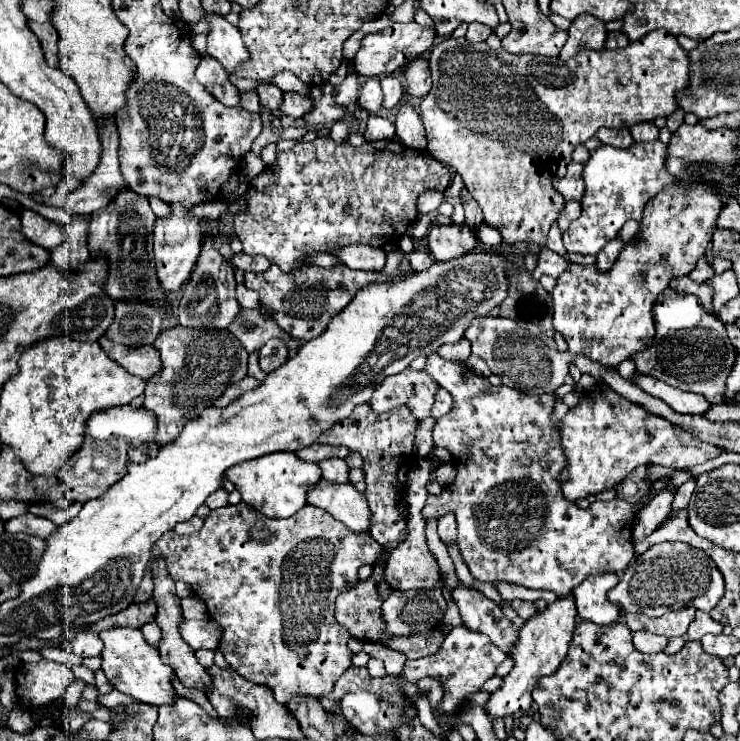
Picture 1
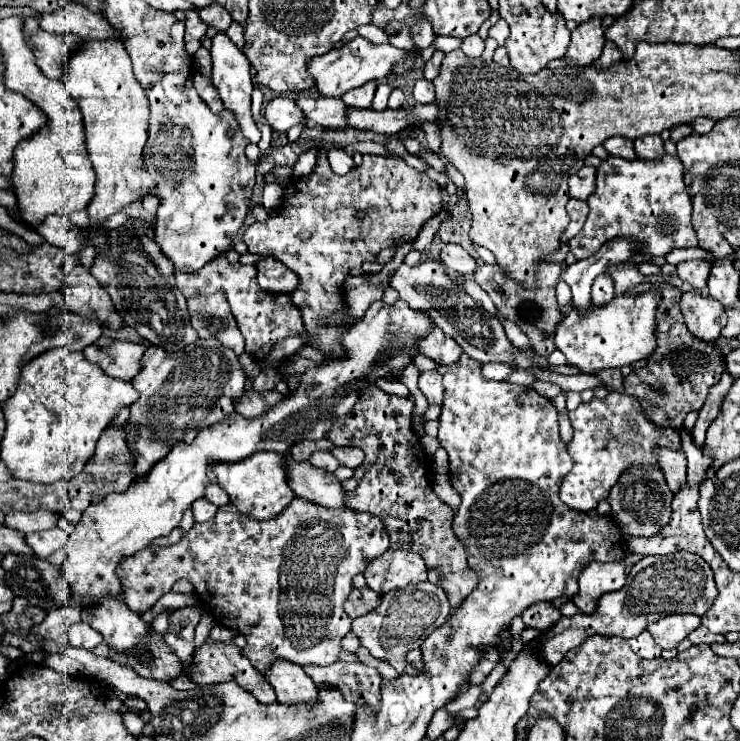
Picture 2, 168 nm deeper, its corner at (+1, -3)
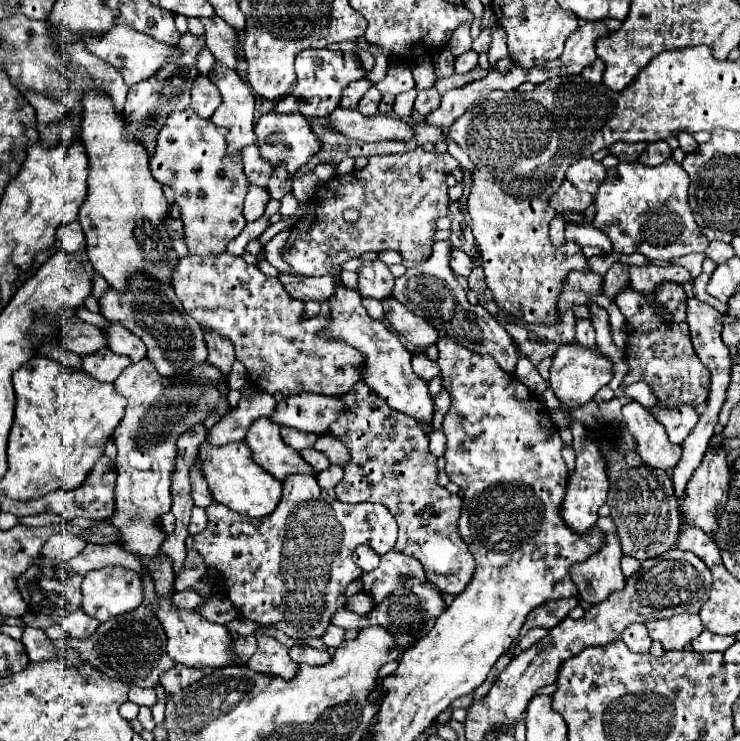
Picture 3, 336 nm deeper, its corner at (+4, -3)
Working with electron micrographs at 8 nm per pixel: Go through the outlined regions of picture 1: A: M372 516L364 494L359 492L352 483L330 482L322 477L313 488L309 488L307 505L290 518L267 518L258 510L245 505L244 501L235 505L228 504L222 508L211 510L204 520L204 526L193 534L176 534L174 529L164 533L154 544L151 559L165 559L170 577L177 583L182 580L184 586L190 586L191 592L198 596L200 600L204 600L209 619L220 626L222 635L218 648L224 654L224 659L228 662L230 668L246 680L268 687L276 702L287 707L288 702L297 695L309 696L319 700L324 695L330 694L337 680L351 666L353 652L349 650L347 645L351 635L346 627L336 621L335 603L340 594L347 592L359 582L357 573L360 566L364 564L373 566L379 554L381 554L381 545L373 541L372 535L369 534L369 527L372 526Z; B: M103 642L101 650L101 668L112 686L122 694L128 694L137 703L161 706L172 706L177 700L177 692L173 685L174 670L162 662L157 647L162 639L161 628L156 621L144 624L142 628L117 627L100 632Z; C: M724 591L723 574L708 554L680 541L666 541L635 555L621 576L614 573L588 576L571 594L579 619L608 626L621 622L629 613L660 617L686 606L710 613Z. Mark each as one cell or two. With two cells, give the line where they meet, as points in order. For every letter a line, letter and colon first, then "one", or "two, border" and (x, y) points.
A: two, border (307, 505), (317, 505), (357, 533), (368, 533)
B: two, border (139, 628), (145, 641), (156, 647)
C: two, border (619, 576), (618, 581), (607, 592), (607, 596), (619, 606), (624, 615)

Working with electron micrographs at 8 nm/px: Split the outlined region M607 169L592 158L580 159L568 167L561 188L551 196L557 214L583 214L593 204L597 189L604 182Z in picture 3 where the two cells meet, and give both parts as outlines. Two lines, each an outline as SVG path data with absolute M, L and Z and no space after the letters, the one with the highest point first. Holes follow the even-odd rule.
M592 158L580 159L568 167L565 180L580 192L590 193L596 196L597 189L604 182L607 169L602 162L594 161Z
M564 180L561 188L551 196L551 206L556 209L557 214L583 214L589 205L593 204L593 196L590 193L580 192L579 189Z

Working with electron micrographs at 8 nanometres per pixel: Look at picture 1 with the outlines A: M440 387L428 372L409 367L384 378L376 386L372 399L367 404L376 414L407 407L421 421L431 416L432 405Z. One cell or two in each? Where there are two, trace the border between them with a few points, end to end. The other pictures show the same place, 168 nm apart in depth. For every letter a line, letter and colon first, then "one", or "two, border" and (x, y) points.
A: one

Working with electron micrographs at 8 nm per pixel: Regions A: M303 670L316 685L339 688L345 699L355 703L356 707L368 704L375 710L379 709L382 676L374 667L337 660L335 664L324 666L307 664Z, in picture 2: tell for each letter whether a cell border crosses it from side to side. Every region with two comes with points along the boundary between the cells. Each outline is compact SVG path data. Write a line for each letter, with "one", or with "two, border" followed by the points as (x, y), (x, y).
A: one

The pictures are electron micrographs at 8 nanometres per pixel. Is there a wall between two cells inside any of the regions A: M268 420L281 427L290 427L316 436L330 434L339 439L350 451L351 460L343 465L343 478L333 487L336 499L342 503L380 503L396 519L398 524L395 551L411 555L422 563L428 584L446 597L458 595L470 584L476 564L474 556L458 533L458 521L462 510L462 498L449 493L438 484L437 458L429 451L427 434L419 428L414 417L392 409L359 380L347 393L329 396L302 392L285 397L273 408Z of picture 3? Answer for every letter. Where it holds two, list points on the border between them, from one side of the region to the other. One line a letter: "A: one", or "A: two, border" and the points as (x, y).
A: two, border (339, 396), (344, 403), (344, 408), (327, 427), (327, 433)

